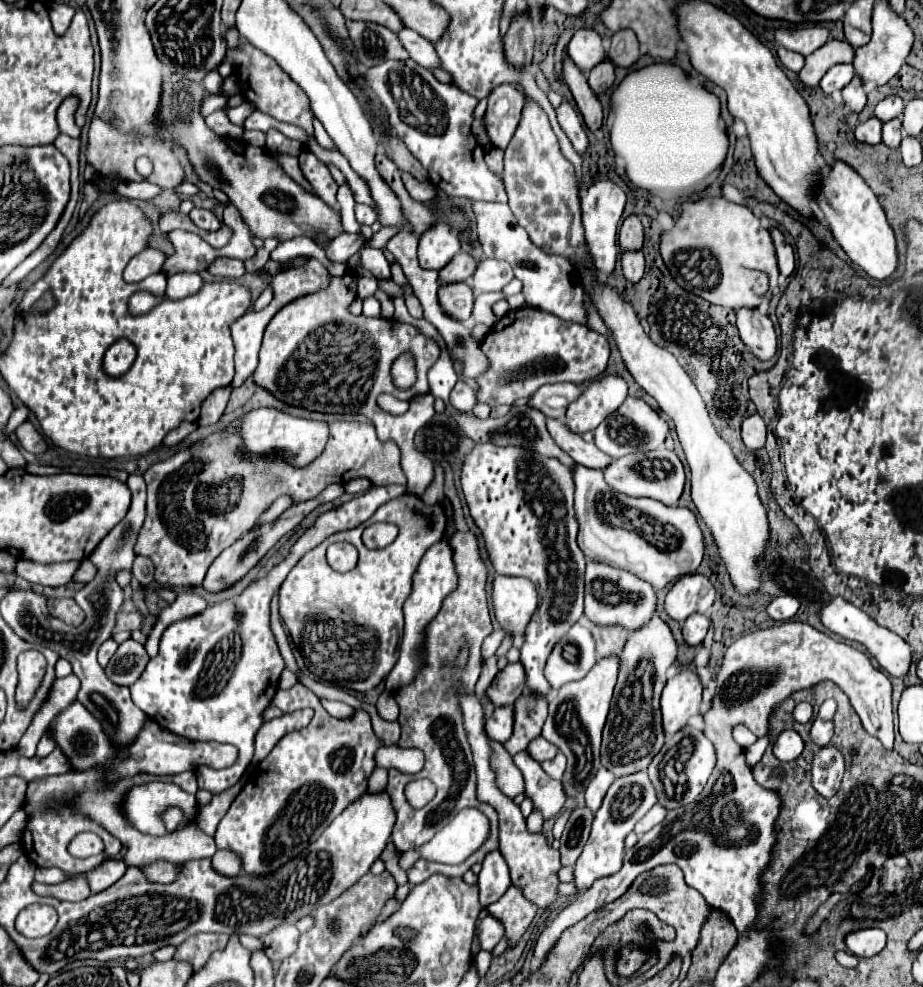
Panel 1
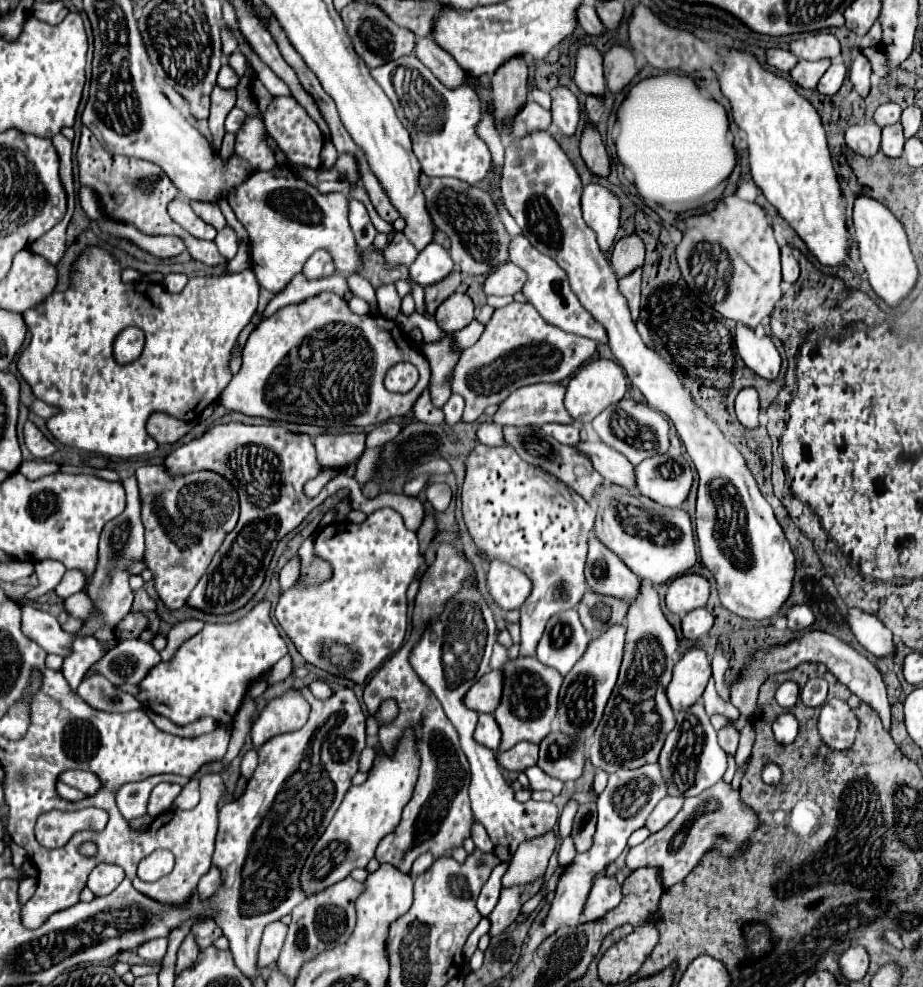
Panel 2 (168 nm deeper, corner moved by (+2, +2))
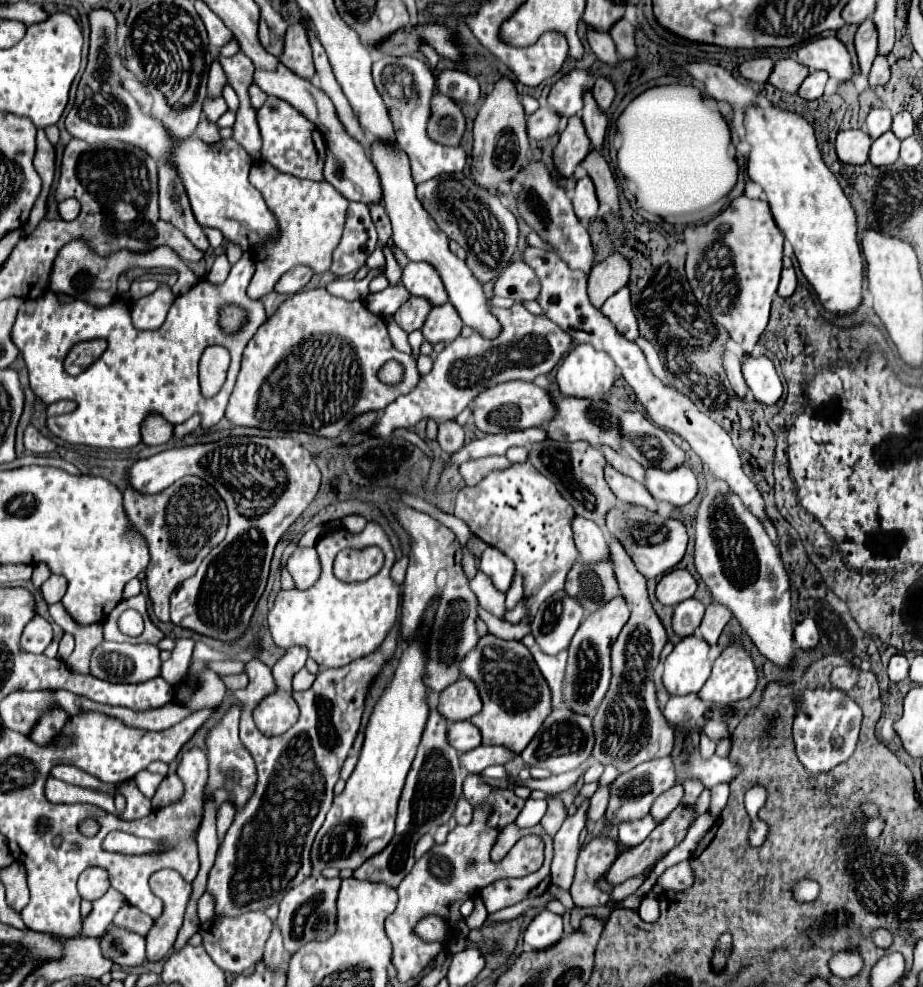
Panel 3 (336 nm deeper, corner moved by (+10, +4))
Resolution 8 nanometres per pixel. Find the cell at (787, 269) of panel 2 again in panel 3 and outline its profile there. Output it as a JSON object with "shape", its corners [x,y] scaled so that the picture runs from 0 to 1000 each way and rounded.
{"shape":[[[849,260],[849,273],[847,273],[847,283],[845,283],[845,289],[843,289],[843,299],[845,301],[856,301],[862,293],[862,275],[860,275],[860,268],[854,260]]]}

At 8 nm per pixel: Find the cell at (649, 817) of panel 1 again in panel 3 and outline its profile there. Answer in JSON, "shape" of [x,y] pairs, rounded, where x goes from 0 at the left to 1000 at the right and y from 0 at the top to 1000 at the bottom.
{"shape":[[[730,795],[728,799],[724,799],[722,803],[717,803],[717,805],[709,812],[704,824],[706,824],[709,828],[724,828],[724,826],[735,818],[735,814],[739,812],[739,805],[741,805],[739,795]]]}

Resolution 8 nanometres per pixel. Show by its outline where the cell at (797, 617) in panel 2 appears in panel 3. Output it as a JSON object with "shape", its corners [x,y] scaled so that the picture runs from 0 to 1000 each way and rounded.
{"shape":[[[878,625],[871,627],[869,631],[862,633],[860,637],[860,656],[862,658],[871,658],[878,660],[888,651],[888,641],[884,635],[884,629],[880,629]]]}

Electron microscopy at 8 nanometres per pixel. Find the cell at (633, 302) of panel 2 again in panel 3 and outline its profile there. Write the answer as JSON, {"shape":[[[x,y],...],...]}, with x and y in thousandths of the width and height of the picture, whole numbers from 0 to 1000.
{"shape":[[[680,291],[672,293],[672,297],[667,297],[665,301],[661,301],[652,313],[654,321],[661,323],[661,327],[667,331],[667,335],[680,343],[680,345],[687,345],[691,343],[691,327],[689,327],[689,321],[687,321],[687,315],[685,315],[685,309],[683,309],[683,297],[680,297]]]}

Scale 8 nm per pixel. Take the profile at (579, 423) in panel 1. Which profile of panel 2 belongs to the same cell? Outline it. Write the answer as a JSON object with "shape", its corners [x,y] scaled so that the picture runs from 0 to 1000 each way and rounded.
{"shape":[[[648,364],[637,370],[633,370],[615,388],[613,392],[613,416],[620,420],[624,431],[637,431],[644,422],[648,422],[657,412],[670,408],[678,398],[678,380],[676,374],[661,366],[661,364]]]}

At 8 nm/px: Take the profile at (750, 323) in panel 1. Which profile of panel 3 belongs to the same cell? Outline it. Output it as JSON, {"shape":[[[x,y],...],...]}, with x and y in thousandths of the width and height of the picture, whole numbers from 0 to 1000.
{"shape":[[[804,362],[804,378],[821,408],[841,410],[845,406],[847,386],[832,362]]]}

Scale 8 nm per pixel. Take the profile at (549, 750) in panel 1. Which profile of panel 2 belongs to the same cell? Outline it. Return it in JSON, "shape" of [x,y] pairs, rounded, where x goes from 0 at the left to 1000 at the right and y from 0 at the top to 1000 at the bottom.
{"shape":[[[566,751],[559,757],[540,763],[540,773],[542,777],[548,777],[550,781],[568,781],[583,771],[583,755],[574,751]]]}

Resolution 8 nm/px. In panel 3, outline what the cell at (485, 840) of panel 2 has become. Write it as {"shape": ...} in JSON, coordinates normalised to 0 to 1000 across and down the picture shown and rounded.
{"shape":[[[498,807],[496,814],[494,814],[494,822],[492,822],[492,828],[496,832],[496,836],[507,836],[507,832],[511,832],[511,816]]]}

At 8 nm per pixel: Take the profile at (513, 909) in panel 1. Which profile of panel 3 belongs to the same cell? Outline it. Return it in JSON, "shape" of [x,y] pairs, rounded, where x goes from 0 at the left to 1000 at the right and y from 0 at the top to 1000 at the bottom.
{"shape":[[[592,807],[592,814],[594,814],[594,822],[592,826],[587,828],[585,836],[594,842],[594,846],[602,846],[602,842],[607,840],[607,836],[611,834],[611,830],[615,828],[615,822],[611,818],[611,812],[607,807]]]}

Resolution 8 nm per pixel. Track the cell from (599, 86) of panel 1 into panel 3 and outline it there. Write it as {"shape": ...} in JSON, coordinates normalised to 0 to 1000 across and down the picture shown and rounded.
{"shape":[[[626,119],[615,121],[615,131],[607,135],[605,147],[598,151],[598,165],[607,179],[622,179],[626,167],[637,157],[637,139],[633,139],[633,129]]]}

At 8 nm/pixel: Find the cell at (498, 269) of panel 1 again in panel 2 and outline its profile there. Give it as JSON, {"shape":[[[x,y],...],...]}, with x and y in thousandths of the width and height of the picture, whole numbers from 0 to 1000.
{"shape":[[[544,266],[542,271],[533,273],[524,285],[527,299],[557,299],[568,289],[568,275],[557,266]]]}

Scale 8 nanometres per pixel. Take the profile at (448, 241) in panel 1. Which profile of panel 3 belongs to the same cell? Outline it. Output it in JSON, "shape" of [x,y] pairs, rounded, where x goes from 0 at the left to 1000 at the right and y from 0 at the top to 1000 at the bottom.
{"shape":[[[459,264],[442,266],[436,277],[436,287],[449,301],[464,303],[468,311],[477,311],[485,305],[483,293],[481,293],[475,277],[468,275],[466,268],[459,268]]]}

